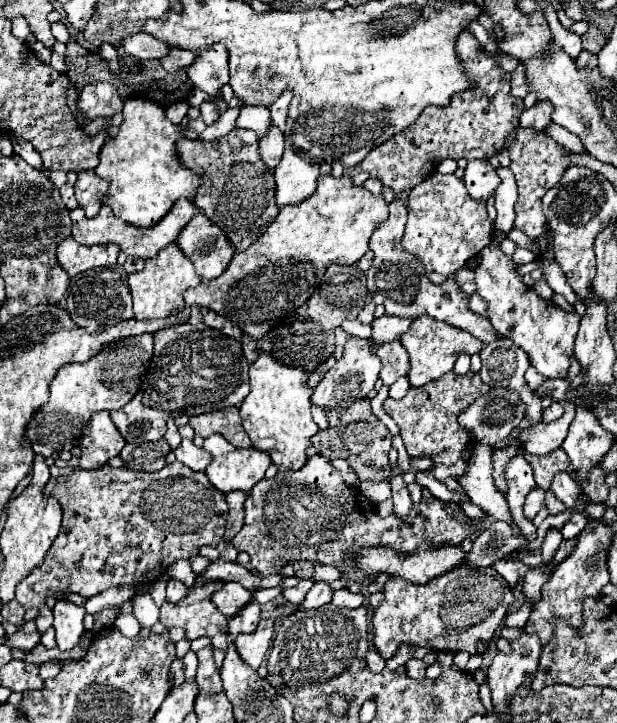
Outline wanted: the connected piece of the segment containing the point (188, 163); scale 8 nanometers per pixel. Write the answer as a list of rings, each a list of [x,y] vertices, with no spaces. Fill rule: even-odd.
[[[232,129],[228,139],[210,143],[186,137],[176,141],[176,155],[180,163],[200,177],[194,205],[200,207],[212,223],[224,229],[236,251],[246,249],[252,239],[256,239],[258,233],[262,233],[266,225],[276,219],[278,213],[274,203],[274,173],[264,169],[264,163],[256,153],[256,141],[258,135],[250,129]]]

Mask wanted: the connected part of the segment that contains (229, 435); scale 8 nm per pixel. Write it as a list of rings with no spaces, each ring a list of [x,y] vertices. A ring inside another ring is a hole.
[[[226,407],[210,413],[202,413],[196,417],[190,417],[190,427],[196,435],[202,435],[204,439],[208,435],[224,435],[232,445],[236,447],[250,447],[252,441],[246,435],[246,431],[240,425],[238,407]]]

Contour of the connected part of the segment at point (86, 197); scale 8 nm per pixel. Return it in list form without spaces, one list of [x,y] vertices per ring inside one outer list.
[[[92,169],[78,173],[78,181],[74,185],[76,189],[76,199],[80,203],[80,207],[86,211],[86,217],[96,217],[102,203],[100,197],[104,197],[108,183],[100,177],[96,177],[96,173]]]

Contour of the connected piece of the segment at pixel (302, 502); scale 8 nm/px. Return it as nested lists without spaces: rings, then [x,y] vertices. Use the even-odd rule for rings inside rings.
[[[320,455],[308,457],[298,471],[278,471],[272,479],[258,481],[244,503],[244,527],[232,539],[238,551],[250,555],[250,565],[260,575],[280,573],[290,561],[318,561],[334,565],[346,579],[366,581],[368,575],[360,573],[354,563],[354,555],[364,547],[388,547],[396,553],[412,553],[416,545],[460,545],[466,537],[476,533],[480,523],[460,525],[446,511],[442,501],[426,505],[424,501],[412,509],[408,521],[396,521],[396,515],[380,519],[376,509],[364,499],[354,495],[338,469]]]

